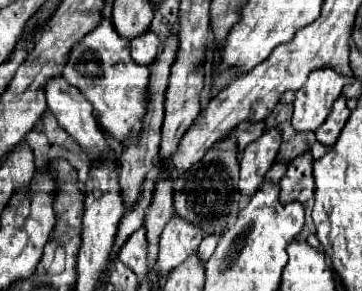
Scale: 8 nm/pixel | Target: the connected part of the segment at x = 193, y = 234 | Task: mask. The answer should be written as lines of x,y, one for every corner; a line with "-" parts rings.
173,215
159,237
159,271
167,275
177,263
183,263
183,259
197,251
201,239
203,231
199,227

